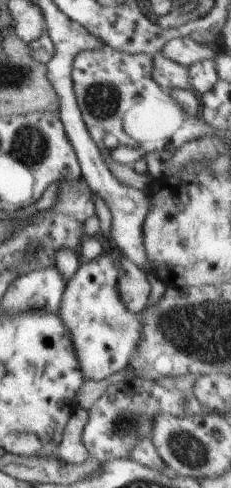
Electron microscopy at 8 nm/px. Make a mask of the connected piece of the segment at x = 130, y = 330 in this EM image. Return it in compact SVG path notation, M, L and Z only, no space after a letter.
M102 253L92 262L81 262L77 273L66 283L58 316L69 330L78 366L85 380L101 381L125 369L130 357L139 352L142 339L140 317L131 313L118 297L119 265Z

